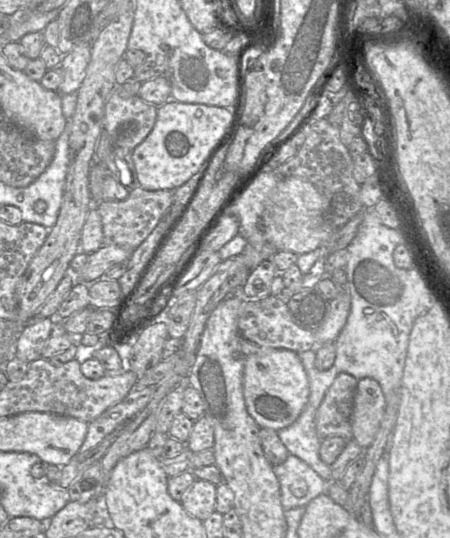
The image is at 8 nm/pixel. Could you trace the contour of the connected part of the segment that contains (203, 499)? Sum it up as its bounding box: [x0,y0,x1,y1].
[180,479,216,522]

